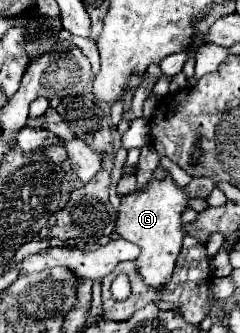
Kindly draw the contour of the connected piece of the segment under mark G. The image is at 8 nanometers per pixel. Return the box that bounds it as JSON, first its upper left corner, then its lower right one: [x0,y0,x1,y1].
[116,177,188,289]

